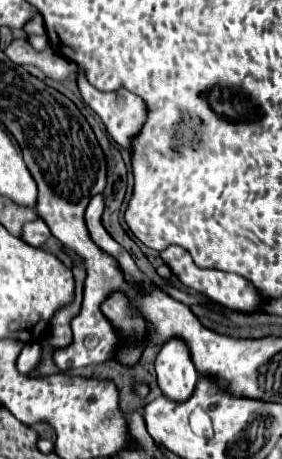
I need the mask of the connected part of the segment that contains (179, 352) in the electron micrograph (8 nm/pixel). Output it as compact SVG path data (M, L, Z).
M172 338L172 342L166 342L160 348L154 366L158 386L166 398L176 402L190 398L198 382L198 372L192 366L192 358L188 358L188 346L184 346L180 338Z

